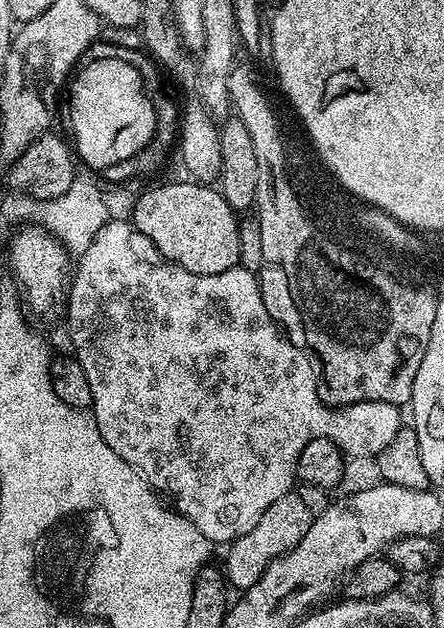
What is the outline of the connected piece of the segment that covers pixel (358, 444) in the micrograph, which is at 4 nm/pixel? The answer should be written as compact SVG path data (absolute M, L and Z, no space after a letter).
M110 219L101 228L99 235L91 239L91 247L87 247L87 251L79 255L78 261L81 262L78 265L76 262L67 290L69 337L77 348L75 356L79 367L83 367L83 372L91 382L91 412L99 427L99 435L103 435L107 447L111 447L111 451L115 451L119 459L131 463L131 467L141 473L141 478L176 512L182 513L188 521L195 523L195 527L199 527L199 531L203 531L210 543L228 543L239 535L247 535L247 531L251 531L251 527L259 523L263 511L267 511L267 507L271 507L275 499L283 499L283 495L291 492L297 481L299 451L303 451L303 447L307 447L311 439L331 439L349 459L376 459L383 447L387 447L387 443L395 439L395 435L403 428L402 410L398 406L382 401L360 401L334 407L321 402L317 390L317 373L313 370L312 363L305 352L290 343L289 338L281 332L281 326L273 322L271 315L267 315L258 274L238 267L219 271L219 275L195 275L178 265L152 265L151 262L137 257L136 251L133 250L133 237L135 238L135 230L128 220Z

